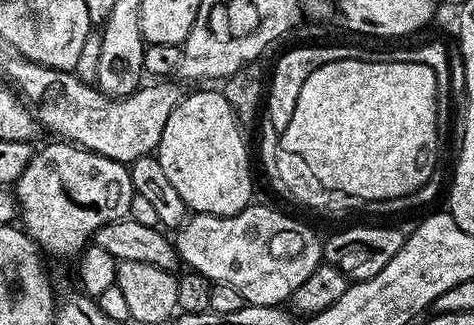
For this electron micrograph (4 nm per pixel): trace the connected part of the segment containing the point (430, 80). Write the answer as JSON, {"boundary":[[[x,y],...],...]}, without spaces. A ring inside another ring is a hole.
{"boundary":[[[336,60],[330,64],[319,66],[307,82],[303,82],[303,90],[299,94],[299,102],[295,102],[295,114],[291,114],[291,122],[287,122],[287,130],[279,133],[279,144],[287,150],[292,150],[300,159],[307,162],[312,174],[323,182],[324,187],[343,188],[347,192],[358,193],[361,201],[403,198],[432,178],[438,171],[437,167],[437,83],[435,74],[427,66],[415,62],[399,62],[398,60]]]}

